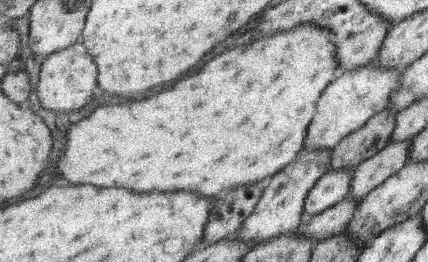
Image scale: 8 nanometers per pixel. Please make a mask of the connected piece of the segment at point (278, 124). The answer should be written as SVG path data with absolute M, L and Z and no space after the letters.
M308 22L308 24L302 24L293 30L270 34L269 37L253 40L253 44L247 44L245 48L239 46L235 50L229 50L229 52L217 56L215 60L207 62L205 68L199 74L193 74L193 76L177 82L171 90L161 92L153 98L147 98L147 100L141 100L141 102L127 102L127 106L125 104L105 104L105 106L97 108L91 116L83 118L81 122L71 126L71 130L67 134L67 148L65 148L65 152L59 160L57 174L63 176L65 180L69 180L71 184L95 184L95 186L103 186L103 188L119 186L119 188L129 188L137 194L153 192L153 190L161 190L161 192L189 190L189 192L199 192L203 196L218 198L238 186L256 183L265 180L267 177L273 178L281 173L285 167L297 161L297 158L306 150L309 125L312 124L312 120L317 114L318 101L321 95L333 81L336 81L344 73L337 58L337 45L334 42L332 30Z

